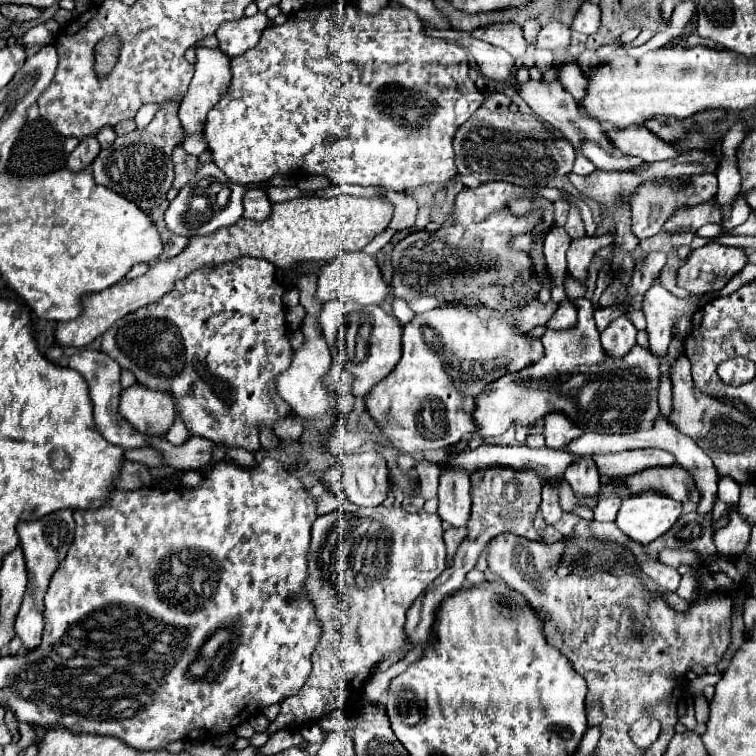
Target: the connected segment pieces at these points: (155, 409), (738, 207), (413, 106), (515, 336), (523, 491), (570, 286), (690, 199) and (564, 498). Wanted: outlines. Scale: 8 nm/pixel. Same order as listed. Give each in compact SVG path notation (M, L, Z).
M135 383L121 393L119 413L143 435L165 435L177 417L177 405L165 391Z
M739 195L739 197L737 197L737 201L733 203L731 215L721 223L721 229L723 229L723 231L729 231L729 229L733 229L733 227L741 225L741 223L749 217L749 213L751 213L749 203L745 201L745 197L743 197L743 195Z
M335 3L315 5L303 11L289 15L287 23L271 25L263 31L261 41L243 53L241 57L231 59L231 85L227 95L209 111L207 123L203 129L207 147L211 151L213 161L221 171L229 175L233 183L241 185L259 185L271 179L277 173L307 173L307 175L325 175L335 185L361 185L361 187L385 187L393 191L413 191L423 185L445 185L457 175L455 153L451 149L455 131L481 107L485 93L469 79L467 69L467 53L461 45L449 43L443 39L433 39L423 35L423 23L419 17L407 7L385 7L379 15L367 15L359 11L355 5L335 7Z
M441 305L433 311L419 313L403 327L403 355L395 369L377 383L363 399L365 413L379 425L379 433L387 437L389 445L399 453L415 453L425 449L443 449L459 443L463 437L469 437L475 431L471 419L473 399L485 389L485 383L499 379L505 373L519 371L541 359L543 347L541 339L529 339L527 335L517 333L507 319L481 321L477 311L483 305Z
M487 467L485 471L473 471L473 475L471 475L473 511L471 511L471 519L469 519L469 535L459 545L459 551L457 551L453 563L435 579L435 583L407 611L407 623L405 623L407 643L401 647L401 651L397 651L395 655L387 655L381 663L377 663L375 669L385 671L393 663L401 661L415 645L425 647L429 643L433 621L435 621L435 611L437 611L441 599L445 595L451 595L453 591L457 591L463 585L467 571L471 571L477 565L479 553L491 539L495 539L501 533L515 533L515 535L521 535L525 539L533 539L539 543L545 541L545 535L533 527L535 513L541 505L541 487L543 487L541 479L537 475L533 475L533 471L511 471L505 467Z
M567 277L565 279L565 289L567 289L567 297L569 299L577 299L577 297L583 297L585 295L585 283L579 283L575 281L573 277Z
M701 173L701 175L689 175L685 181L685 187L673 187L671 183L655 185L655 179L643 181L635 193L631 195L631 233L637 239L647 239L657 233L661 233L667 219L673 217L673 213L679 207L695 207L699 203L705 203L717 195L717 175L713 173Z
M557 479L557 489L559 489L559 505L563 511L571 511L577 505L587 505L589 509L593 507L595 499L577 499L569 487L569 483L565 483L565 479Z

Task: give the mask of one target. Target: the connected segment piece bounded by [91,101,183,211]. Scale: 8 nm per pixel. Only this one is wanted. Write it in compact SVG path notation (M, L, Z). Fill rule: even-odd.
M179 101L159 103L159 111L145 129L137 129L125 137L117 137L109 149L103 149L91 165L91 173L99 185L105 185L143 211L151 211L165 201L167 191L172 188L173 163L171 155L175 145L181 141L181 123L177 119Z

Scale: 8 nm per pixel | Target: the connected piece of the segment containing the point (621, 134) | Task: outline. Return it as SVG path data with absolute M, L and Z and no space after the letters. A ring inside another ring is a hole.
M637 125L625 127L625 129L611 127L611 129L607 129L607 137L613 139L613 145L621 153L631 155L631 157L639 157L647 163L669 159L679 153L671 143L661 141L647 127L637 127Z

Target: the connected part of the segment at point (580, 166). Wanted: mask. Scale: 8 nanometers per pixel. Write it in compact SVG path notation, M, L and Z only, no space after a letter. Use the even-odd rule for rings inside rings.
M577 151L577 155L575 155L575 167L573 167L573 171L577 173L577 175L587 175L591 169L595 169L593 167L593 163L583 155L583 153L579 153Z

